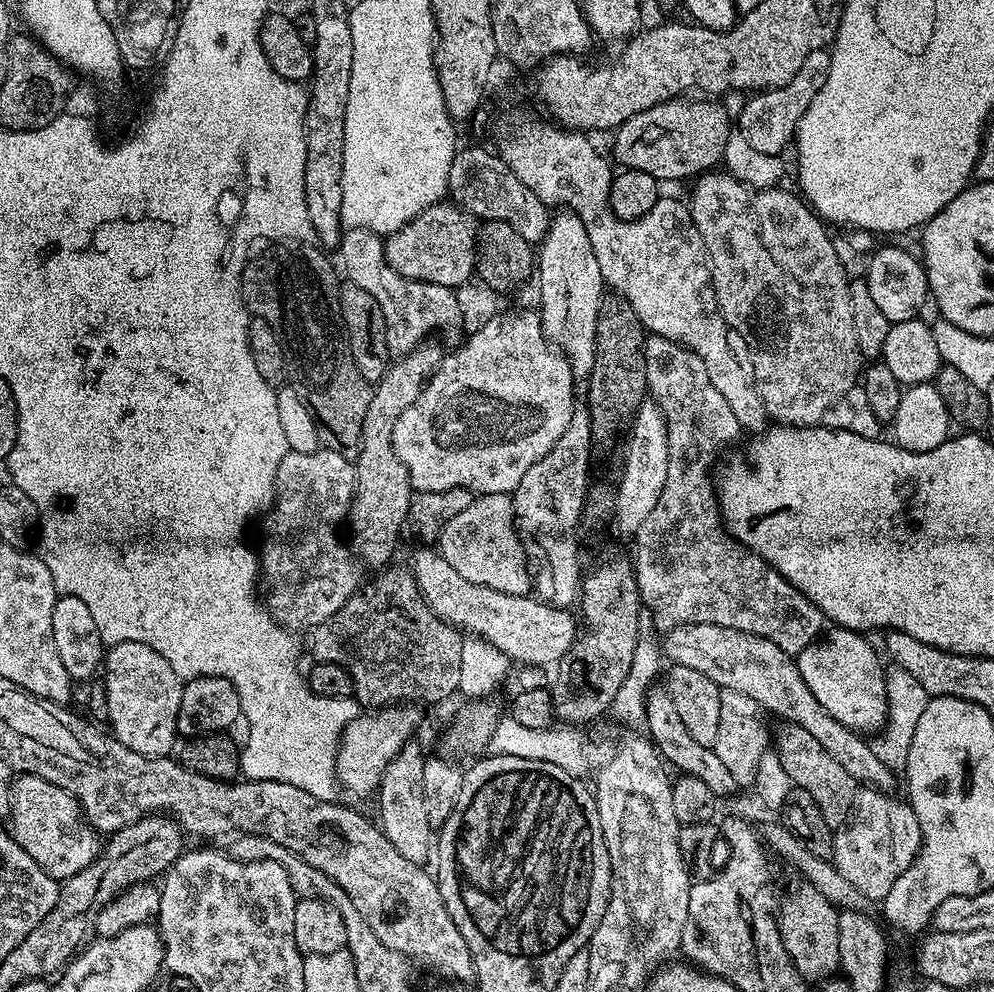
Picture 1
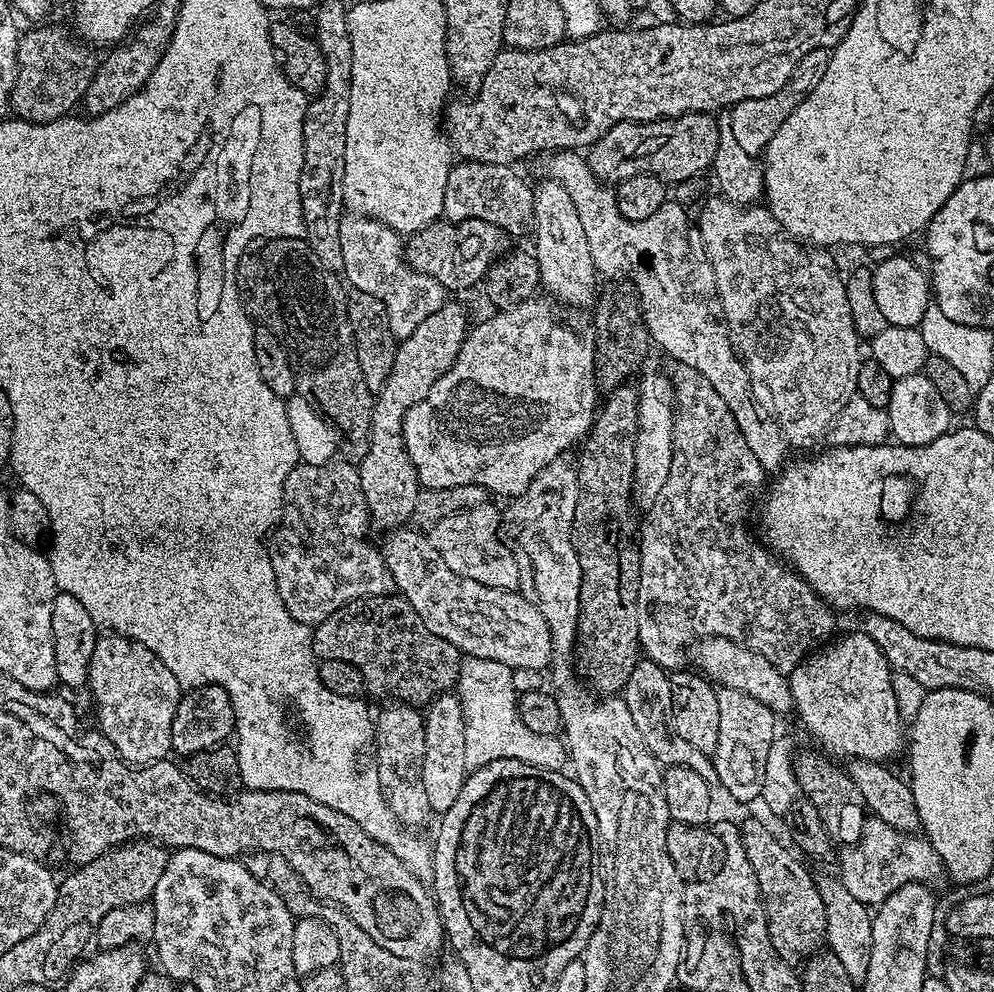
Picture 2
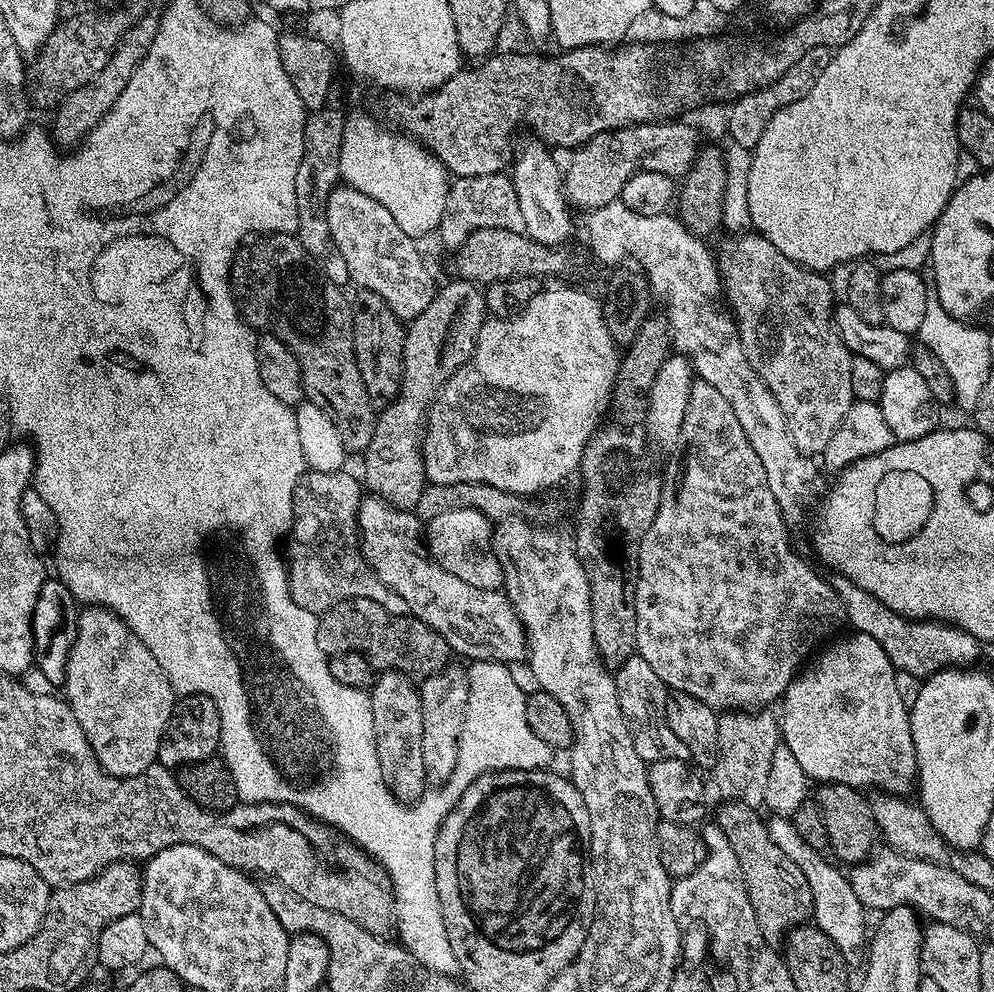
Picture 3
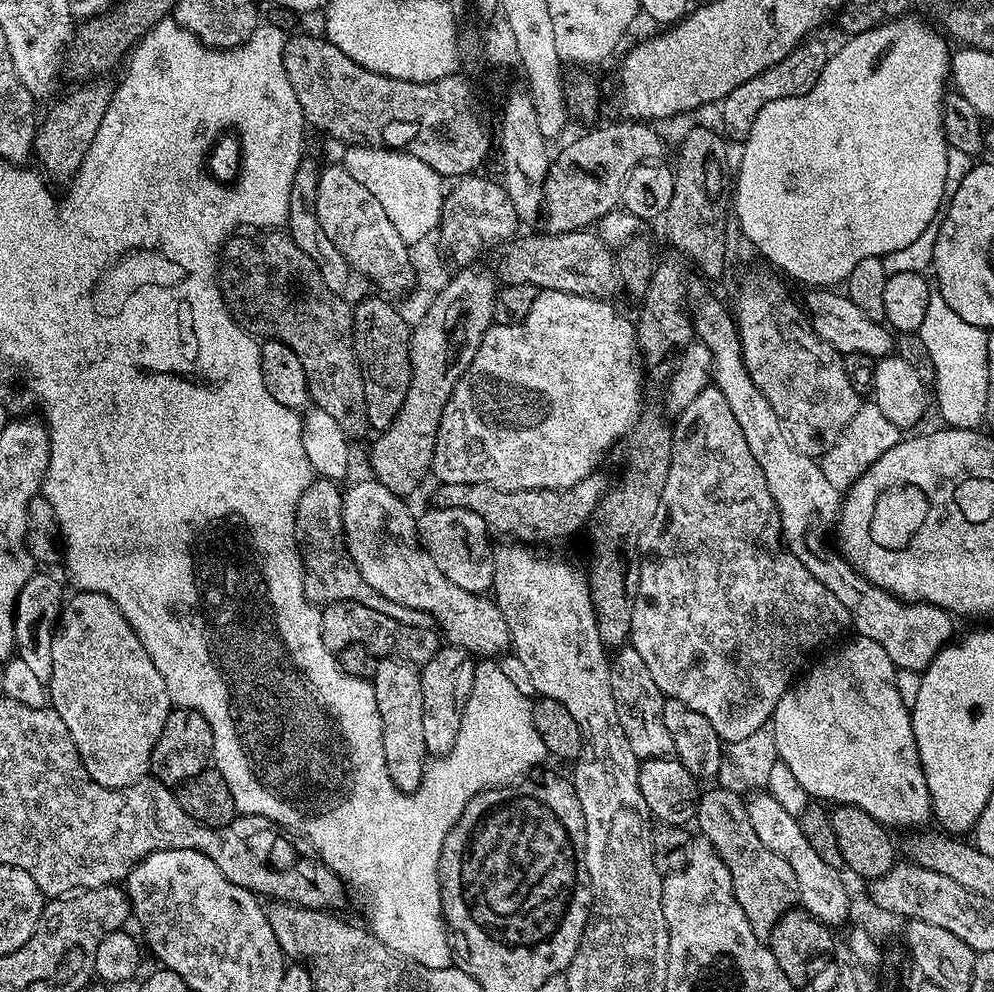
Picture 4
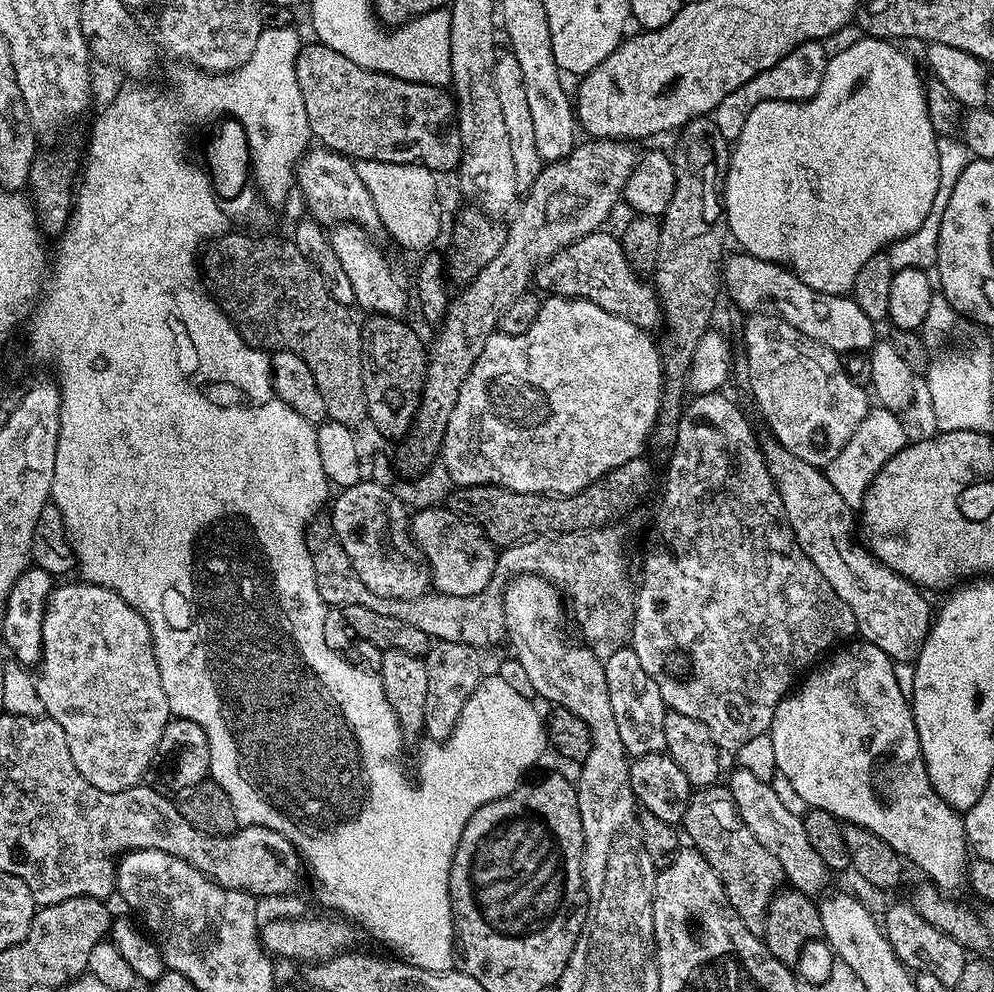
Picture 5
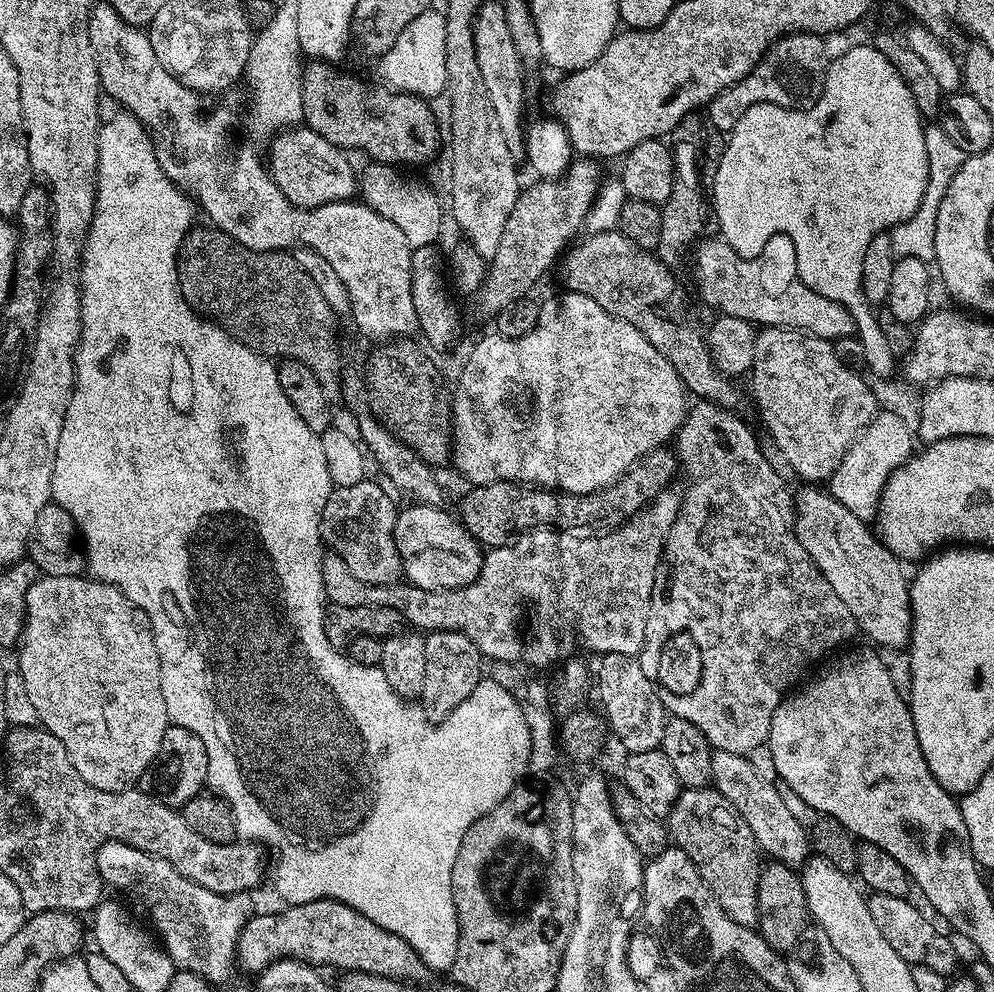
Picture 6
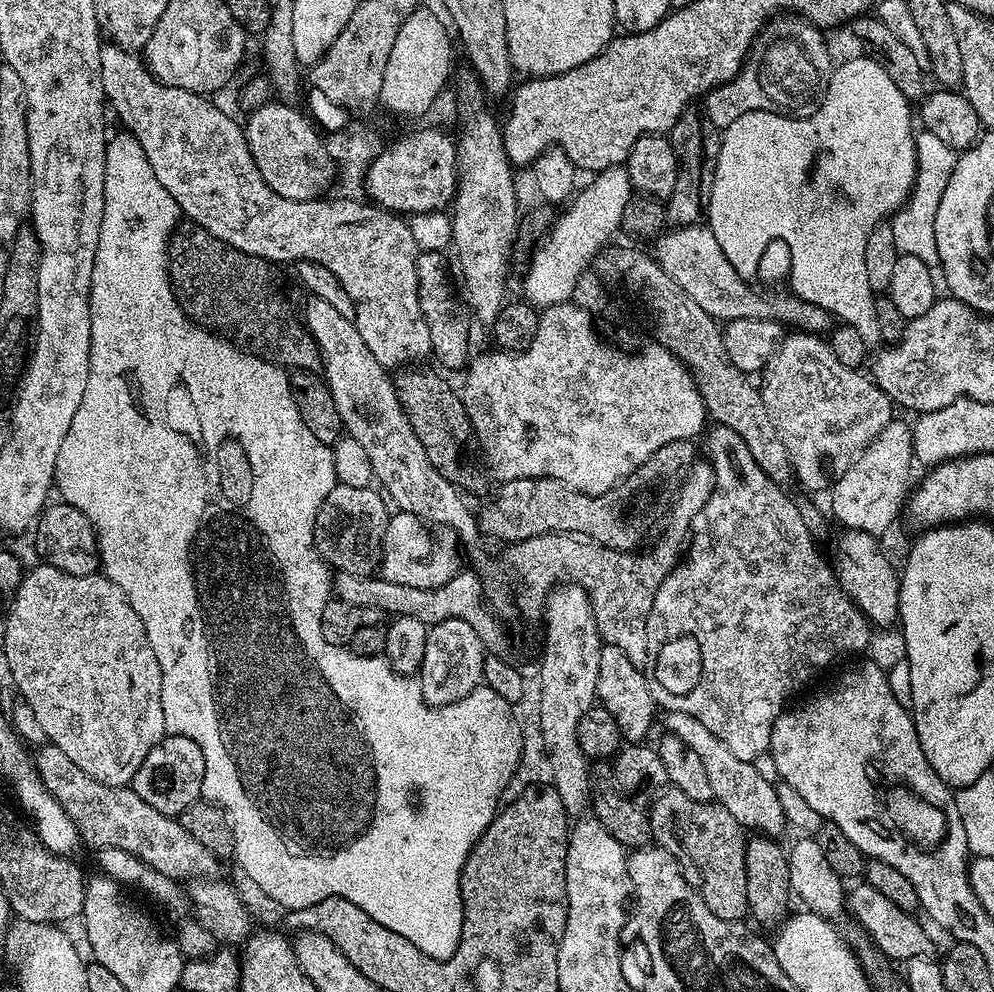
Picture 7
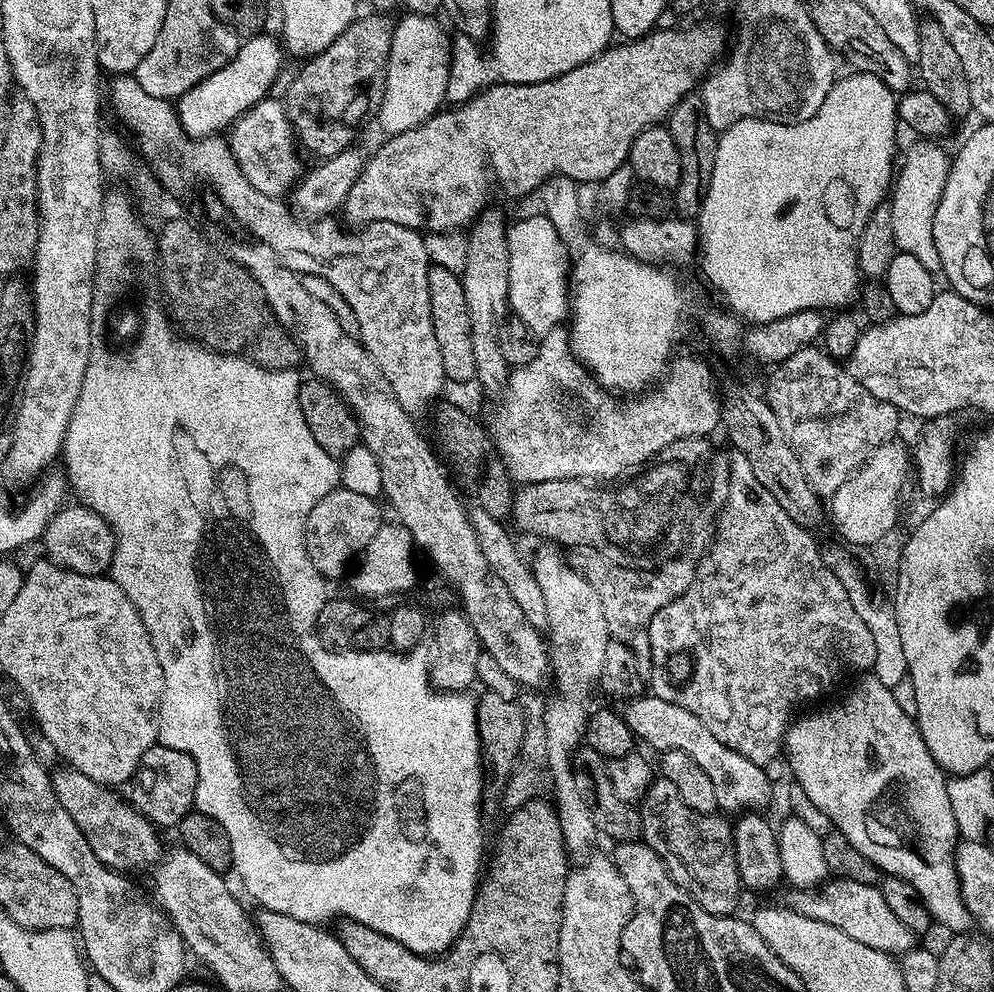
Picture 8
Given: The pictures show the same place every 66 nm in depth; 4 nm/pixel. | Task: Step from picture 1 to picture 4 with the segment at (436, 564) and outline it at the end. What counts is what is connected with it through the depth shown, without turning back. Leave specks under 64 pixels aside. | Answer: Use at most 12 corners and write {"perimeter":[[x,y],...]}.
{"perimeter":[[374,478],[344,492],[344,544],[390,602],[449,645],[507,653],[495,599],[454,586],[417,517]]}

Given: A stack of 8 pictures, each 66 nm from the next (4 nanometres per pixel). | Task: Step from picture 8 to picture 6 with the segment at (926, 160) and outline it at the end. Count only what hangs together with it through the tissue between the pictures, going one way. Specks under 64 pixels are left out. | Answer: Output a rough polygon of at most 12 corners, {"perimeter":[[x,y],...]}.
{"perimeter":[[939,123],[924,129],[928,185],[891,229],[896,258],[935,261],[938,206],[966,153]]}

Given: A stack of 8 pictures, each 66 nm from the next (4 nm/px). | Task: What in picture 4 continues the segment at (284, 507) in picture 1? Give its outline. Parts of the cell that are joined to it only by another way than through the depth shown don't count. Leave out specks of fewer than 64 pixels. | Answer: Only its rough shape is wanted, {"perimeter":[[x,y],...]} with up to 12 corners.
{"perimeter":[[313,479],[296,507],[304,589],[317,606],[362,602],[427,627],[358,574],[344,544],[344,492]]}

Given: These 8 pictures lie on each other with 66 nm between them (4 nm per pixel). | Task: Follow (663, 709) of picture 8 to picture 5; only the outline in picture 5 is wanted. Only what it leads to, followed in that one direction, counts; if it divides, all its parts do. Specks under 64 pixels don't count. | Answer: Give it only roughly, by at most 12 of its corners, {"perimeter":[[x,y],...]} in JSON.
{"perimeter":[[742,767],[726,787],[750,834],[778,858],[785,881],[810,897],[830,870],[802,817],[769,781]]}

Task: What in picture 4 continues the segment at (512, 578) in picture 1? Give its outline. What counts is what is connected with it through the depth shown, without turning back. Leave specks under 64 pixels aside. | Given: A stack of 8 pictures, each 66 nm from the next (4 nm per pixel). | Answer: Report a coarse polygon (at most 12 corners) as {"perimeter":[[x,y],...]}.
{"perimeter":[[429,507],[418,531],[462,590],[492,587],[490,530],[470,510]]}

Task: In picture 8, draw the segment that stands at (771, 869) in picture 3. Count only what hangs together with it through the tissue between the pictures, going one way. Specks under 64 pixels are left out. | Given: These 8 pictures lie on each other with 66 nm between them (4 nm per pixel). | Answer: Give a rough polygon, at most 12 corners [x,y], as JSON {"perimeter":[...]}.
{"perimeter":[[653,779],[638,805],[643,843],[673,852],[696,901],[733,915],[742,885],[732,824],[690,810]]}

